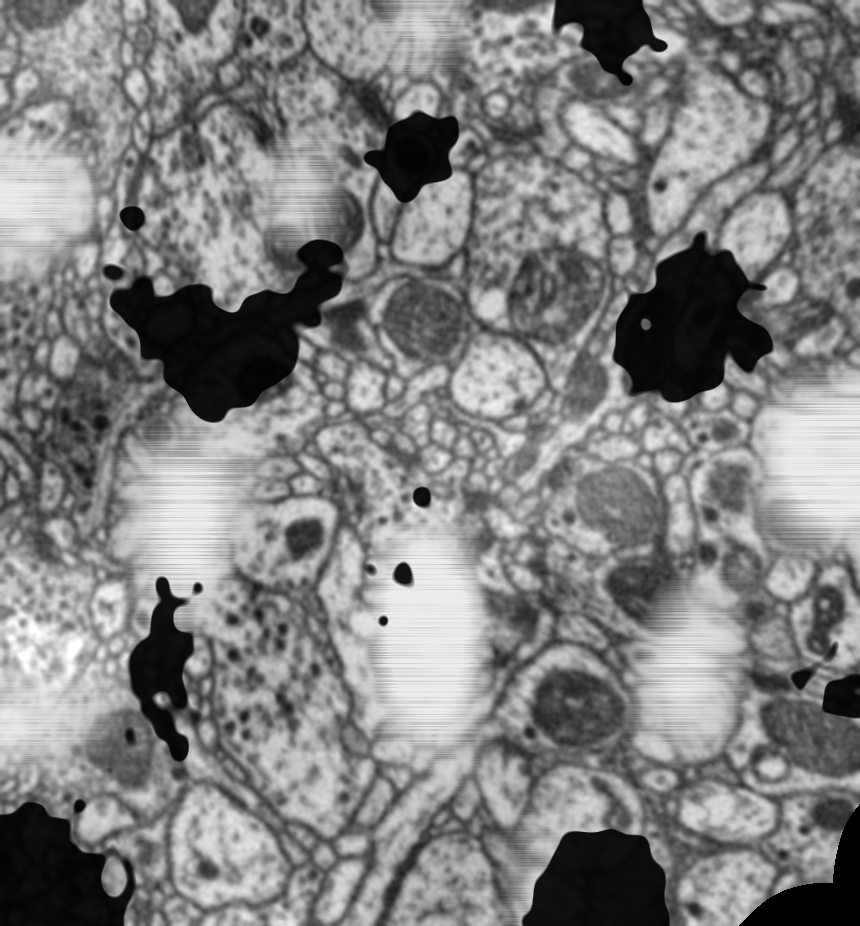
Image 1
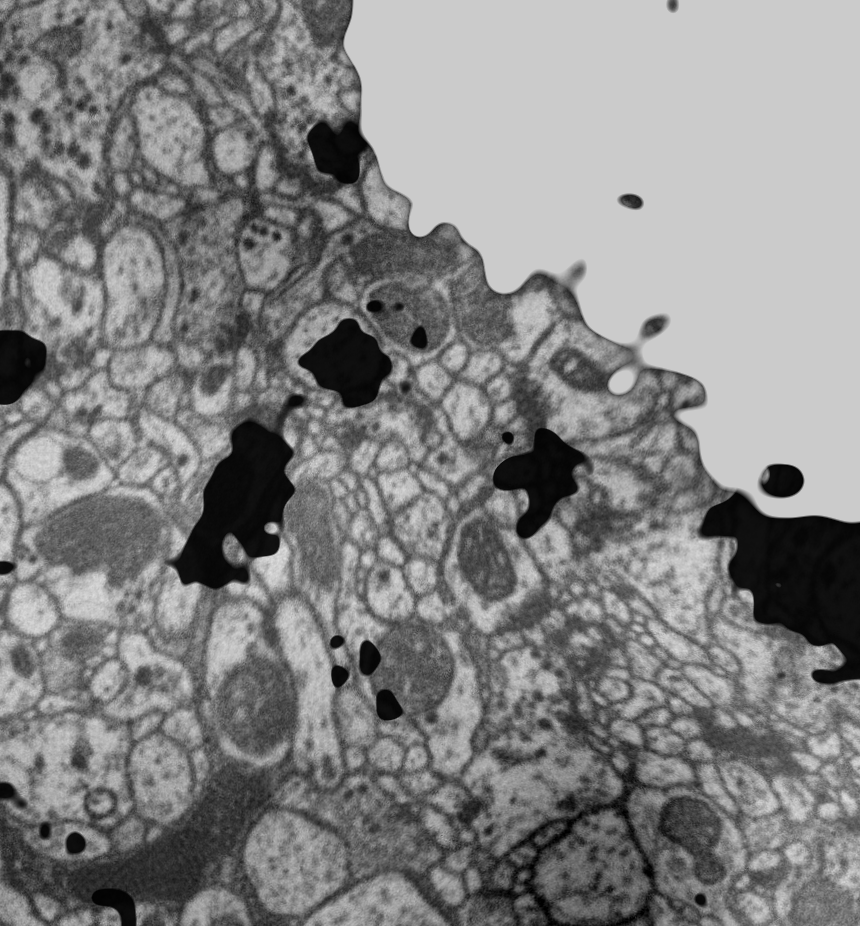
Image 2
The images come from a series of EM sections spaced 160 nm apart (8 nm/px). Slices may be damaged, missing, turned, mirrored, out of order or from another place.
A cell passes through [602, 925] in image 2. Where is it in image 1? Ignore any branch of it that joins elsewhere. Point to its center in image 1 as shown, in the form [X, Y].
[219, 853]

